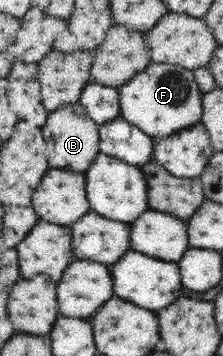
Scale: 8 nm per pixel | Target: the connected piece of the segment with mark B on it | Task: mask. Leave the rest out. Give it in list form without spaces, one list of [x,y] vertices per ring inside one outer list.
[[[80,104],[67,105],[49,112],[42,127],[46,141],[48,166],[53,169],[85,173],[100,152],[99,124],[95,123]]]

